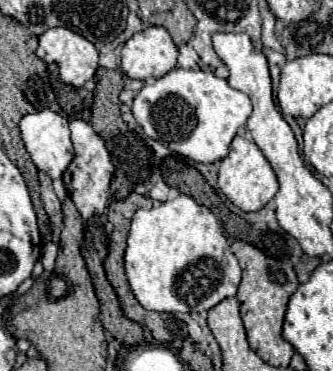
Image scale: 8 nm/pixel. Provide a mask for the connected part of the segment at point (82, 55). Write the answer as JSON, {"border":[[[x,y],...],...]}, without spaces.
{"border":[[[52,27],[46,33],[42,33],[36,55],[46,63],[56,63],[60,67],[60,79],[74,87],[82,87],[88,79],[94,77],[94,73],[98,69],[96,47],[90,41],[86,41],[82,35],[78,35],[66,27]]]}

